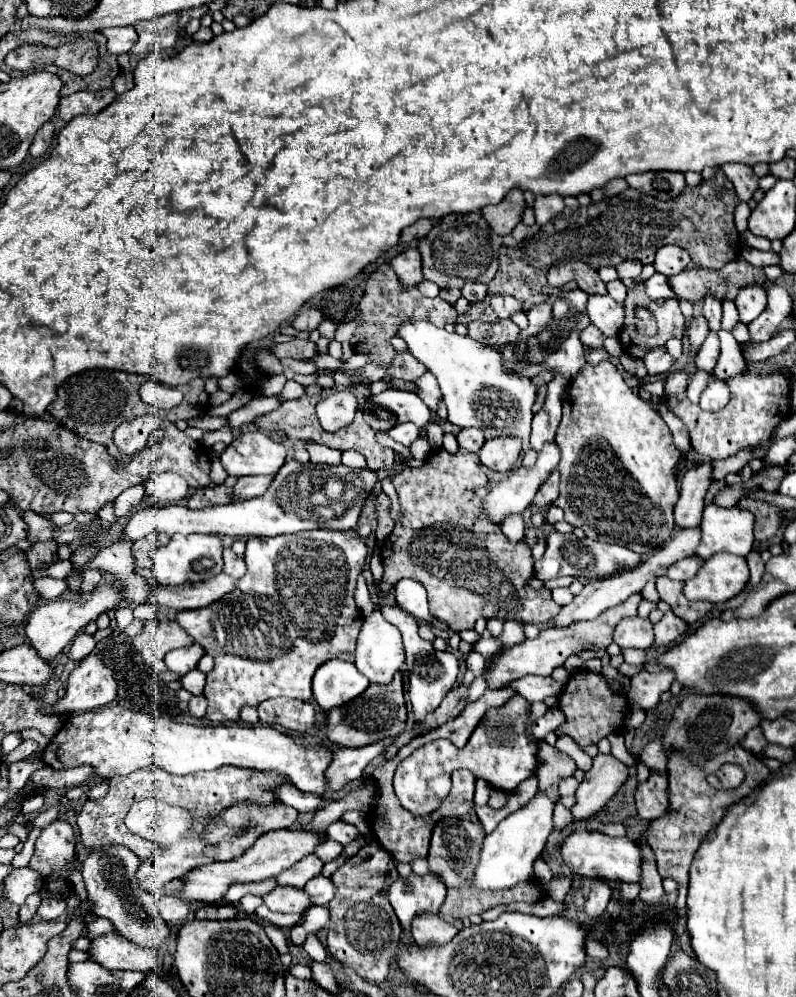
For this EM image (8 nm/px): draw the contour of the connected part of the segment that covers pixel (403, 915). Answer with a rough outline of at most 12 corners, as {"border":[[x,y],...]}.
{"border":[[435,874],[399,876],[389,902],[403,926],[437,914],[445,884]]}

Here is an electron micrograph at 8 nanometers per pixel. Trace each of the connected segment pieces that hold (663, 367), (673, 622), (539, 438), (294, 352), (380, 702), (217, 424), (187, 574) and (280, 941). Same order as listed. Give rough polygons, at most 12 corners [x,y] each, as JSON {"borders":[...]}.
{"borders":[[[661,348],[649,350],[645,362],[649,376],[667,374],[675,358]],[[669,610],[655,624],[655,648],[675,642],[687,624]],[[567,380],[549,382],[543,408],[533,416],[531,448],[555,440]],[[295,338],[269,346],[273,356],[307,360],[317,354],[309,340]],[[403,674],[327,712],[327,738],[359,748],[405,730]],[[199,416],[187,422],[201,430],[219,430],[225,426],[225,418]],[[173,534],[149,553],[159,584],[187,584],[223,570],[211,534]],[[272,925],[263,927],[280,955],[289,952],[287,938]]]}

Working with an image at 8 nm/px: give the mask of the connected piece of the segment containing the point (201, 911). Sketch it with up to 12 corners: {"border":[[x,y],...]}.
{"border":[[235,904],[203,906],[197,920],[231,920],[239,914]]}

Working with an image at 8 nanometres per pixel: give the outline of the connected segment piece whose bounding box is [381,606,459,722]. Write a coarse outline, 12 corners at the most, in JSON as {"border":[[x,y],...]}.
{"border":[[399,606],[385,620],[403,634],[415,720],[431,714],[457,684],[459,662],[417,634]]}

